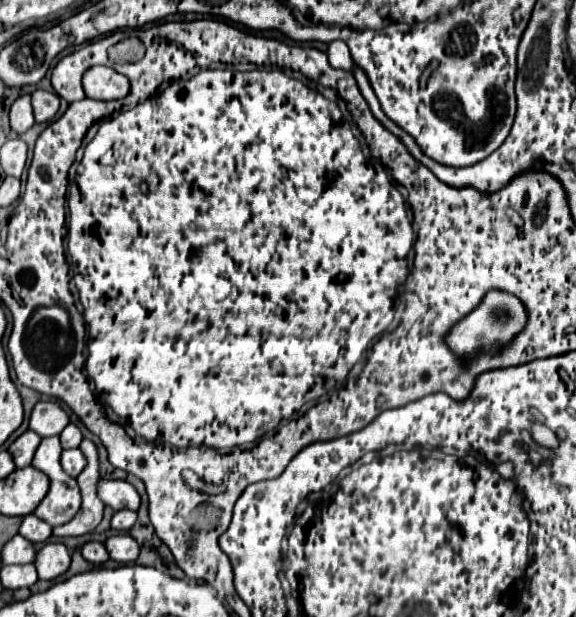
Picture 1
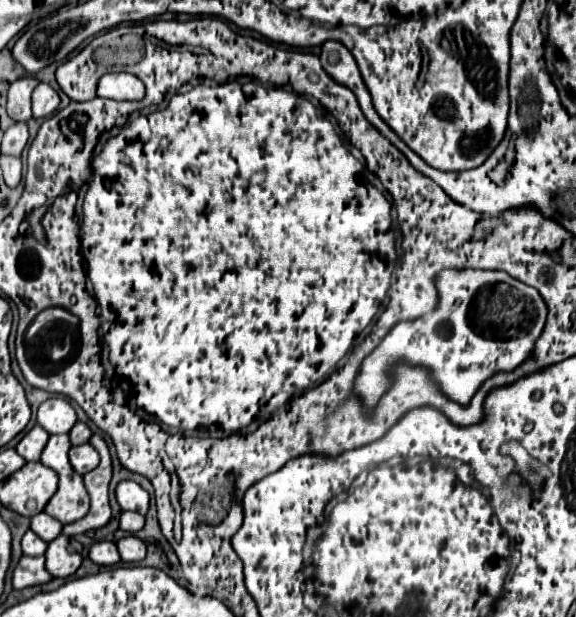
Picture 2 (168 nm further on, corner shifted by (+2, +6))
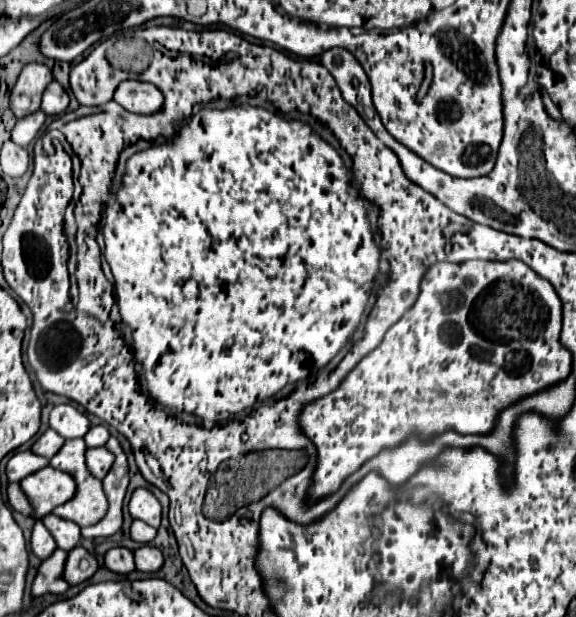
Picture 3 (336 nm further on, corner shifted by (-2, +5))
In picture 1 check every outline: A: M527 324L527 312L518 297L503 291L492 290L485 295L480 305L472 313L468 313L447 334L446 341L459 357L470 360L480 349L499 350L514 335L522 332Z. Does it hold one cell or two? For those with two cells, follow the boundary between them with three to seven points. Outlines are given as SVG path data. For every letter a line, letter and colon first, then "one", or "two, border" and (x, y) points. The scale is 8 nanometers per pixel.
A: one

